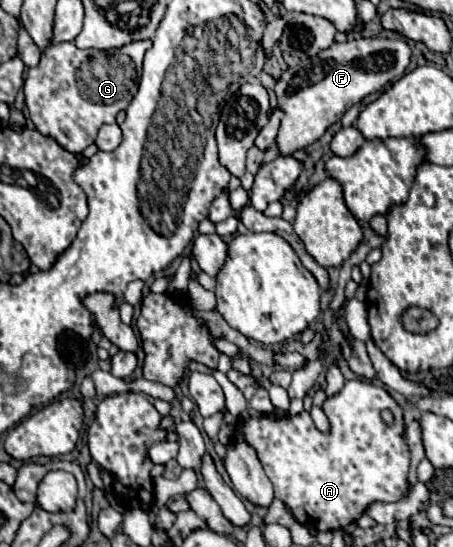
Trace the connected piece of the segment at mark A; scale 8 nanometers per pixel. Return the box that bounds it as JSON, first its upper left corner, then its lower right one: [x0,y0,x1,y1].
[234,381,410,531]

